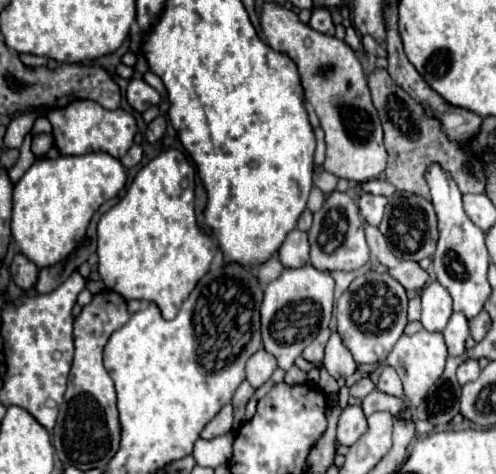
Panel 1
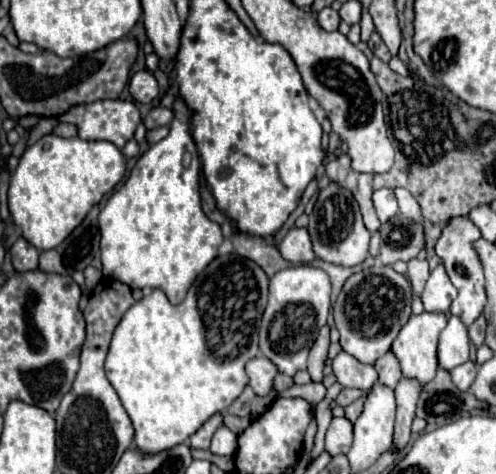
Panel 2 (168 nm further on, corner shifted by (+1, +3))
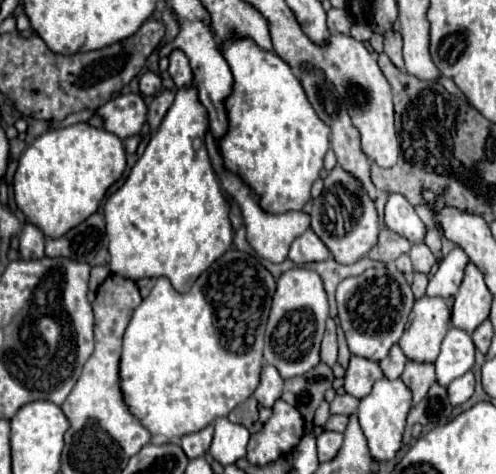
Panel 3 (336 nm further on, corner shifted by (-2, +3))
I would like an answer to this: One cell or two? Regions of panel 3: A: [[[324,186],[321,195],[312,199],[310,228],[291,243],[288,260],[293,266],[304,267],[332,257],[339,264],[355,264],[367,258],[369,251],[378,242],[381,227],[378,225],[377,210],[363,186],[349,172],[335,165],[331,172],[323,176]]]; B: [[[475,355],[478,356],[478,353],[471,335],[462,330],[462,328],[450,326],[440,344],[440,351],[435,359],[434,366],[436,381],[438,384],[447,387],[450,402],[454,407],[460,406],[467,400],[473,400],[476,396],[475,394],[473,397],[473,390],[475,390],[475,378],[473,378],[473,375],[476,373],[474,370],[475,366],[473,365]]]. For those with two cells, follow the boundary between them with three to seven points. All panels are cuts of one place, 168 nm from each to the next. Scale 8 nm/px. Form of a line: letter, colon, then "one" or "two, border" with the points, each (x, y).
A: two, border (310, 227), (322, 241), (330, 256)
B: two, border (473, 370), (468, 369), (455, 377), (448, 386)

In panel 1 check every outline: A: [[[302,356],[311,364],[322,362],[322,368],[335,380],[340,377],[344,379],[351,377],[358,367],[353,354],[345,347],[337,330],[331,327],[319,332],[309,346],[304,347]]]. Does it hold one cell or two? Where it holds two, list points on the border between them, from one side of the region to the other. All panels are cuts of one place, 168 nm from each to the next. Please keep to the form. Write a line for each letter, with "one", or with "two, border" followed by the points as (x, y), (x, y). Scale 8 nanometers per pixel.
A: two, border (331, 329), (323, 349), (322, 361)

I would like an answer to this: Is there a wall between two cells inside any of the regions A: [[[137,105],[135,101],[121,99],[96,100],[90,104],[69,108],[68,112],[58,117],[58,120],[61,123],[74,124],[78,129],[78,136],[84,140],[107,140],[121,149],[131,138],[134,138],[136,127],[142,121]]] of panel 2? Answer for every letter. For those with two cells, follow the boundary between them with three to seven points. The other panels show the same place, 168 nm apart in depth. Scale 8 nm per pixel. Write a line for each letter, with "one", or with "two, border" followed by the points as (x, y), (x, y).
A: one

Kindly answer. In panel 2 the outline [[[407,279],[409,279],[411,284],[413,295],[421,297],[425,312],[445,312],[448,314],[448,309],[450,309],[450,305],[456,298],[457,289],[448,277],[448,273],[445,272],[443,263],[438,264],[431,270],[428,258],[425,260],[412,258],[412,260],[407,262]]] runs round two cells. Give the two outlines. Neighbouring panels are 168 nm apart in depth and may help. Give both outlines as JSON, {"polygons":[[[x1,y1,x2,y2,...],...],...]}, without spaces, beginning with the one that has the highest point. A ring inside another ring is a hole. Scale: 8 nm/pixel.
{"polygons":[[[412,258,407,262,407,279,411,284,413,295,422,295,430,273,428,258,425,260]],[[443,263,431,270,424,291,420,295,425,312,445,312,456,298,457,289,445,272]]]}

